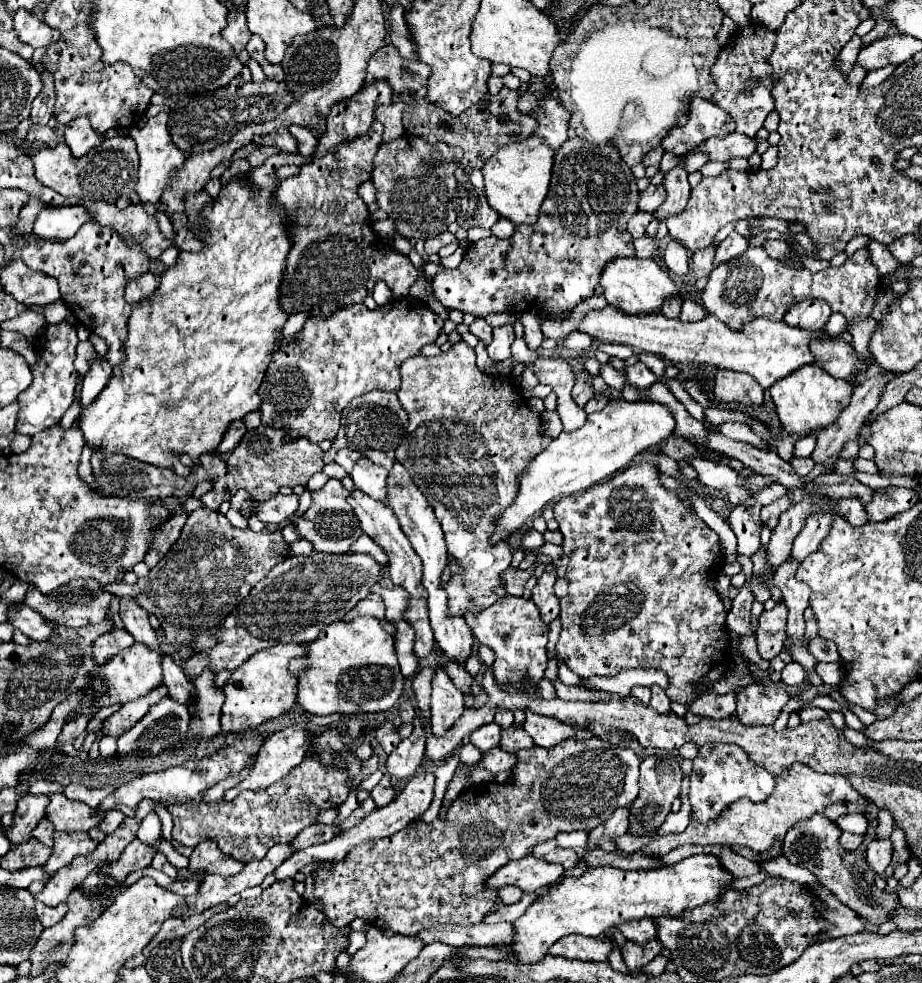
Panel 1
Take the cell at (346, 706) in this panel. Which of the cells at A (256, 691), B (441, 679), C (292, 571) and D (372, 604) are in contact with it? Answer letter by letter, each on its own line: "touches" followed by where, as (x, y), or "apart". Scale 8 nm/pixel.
A: touches (296, 674)
B: apart
C: touches (323, 628)
D: touches (375, 617)

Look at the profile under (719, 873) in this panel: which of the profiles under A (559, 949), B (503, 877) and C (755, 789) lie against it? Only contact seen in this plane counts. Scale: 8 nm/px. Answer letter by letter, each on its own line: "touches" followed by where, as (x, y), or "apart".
A: touches (573, 934)
B: touches (549, 886)
C: apart

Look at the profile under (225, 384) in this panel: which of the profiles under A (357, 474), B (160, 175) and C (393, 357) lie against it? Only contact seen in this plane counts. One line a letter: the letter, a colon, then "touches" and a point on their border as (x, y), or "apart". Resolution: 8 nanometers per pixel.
A: apart
B: apart
C: touches (264, 375)

